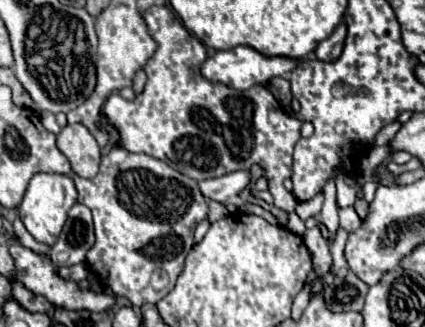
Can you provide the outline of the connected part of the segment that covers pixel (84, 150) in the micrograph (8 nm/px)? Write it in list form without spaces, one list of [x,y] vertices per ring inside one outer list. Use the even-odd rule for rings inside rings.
[[[68,124],[58,134],[58,150],[70,160],[74,174],[94,178],[100,164],[100,148],[96,138],[82,124]]]

